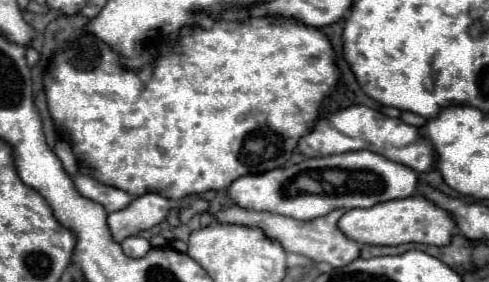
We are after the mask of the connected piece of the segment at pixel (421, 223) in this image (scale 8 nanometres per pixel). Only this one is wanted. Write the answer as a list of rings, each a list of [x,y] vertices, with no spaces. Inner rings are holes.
[[[413,195],[373,205],[373,209],[345,211],[345,215],[339,221],[339,227],[349,239],[355,239],[361,245],[401,245],[401,243],[449,245],[457,223],[447,209],[441,209],[425,195]]]

